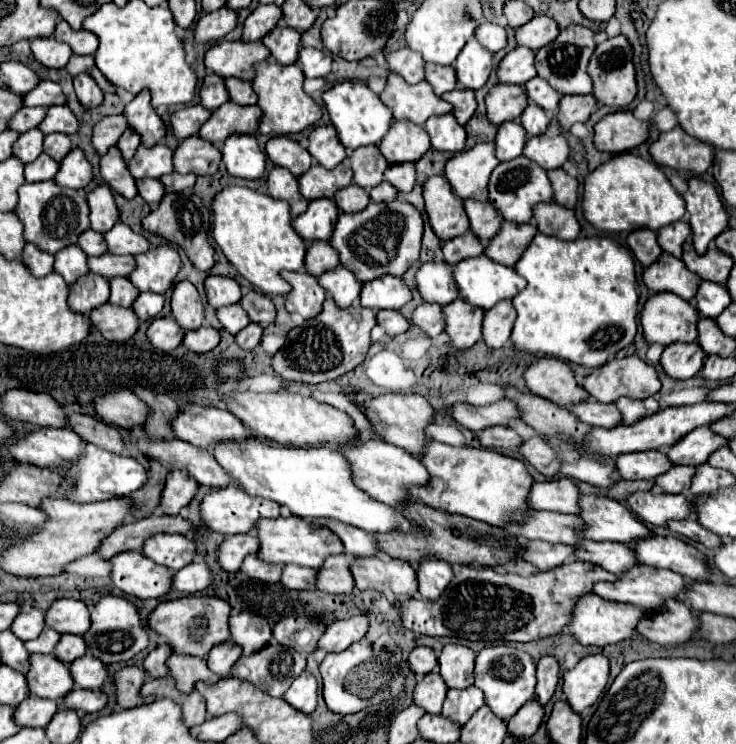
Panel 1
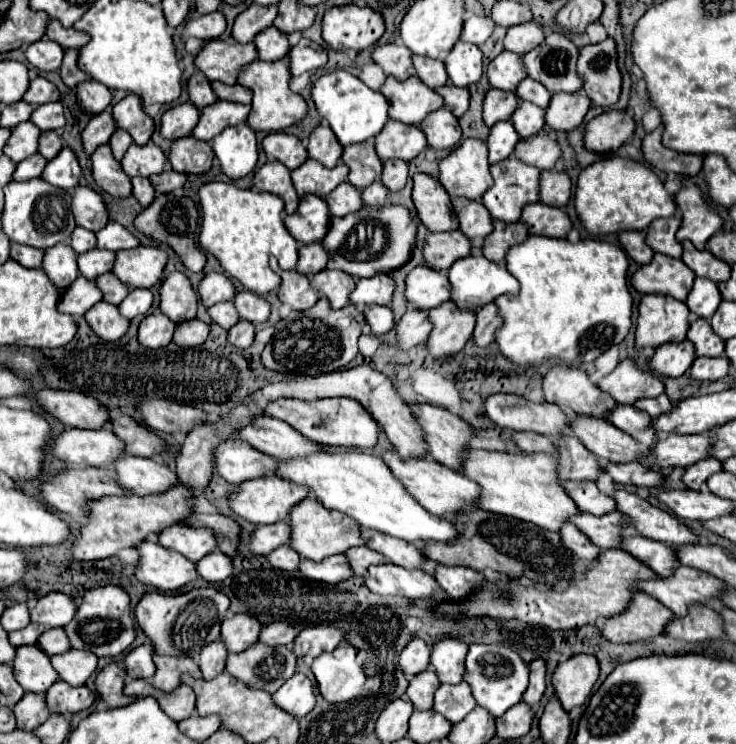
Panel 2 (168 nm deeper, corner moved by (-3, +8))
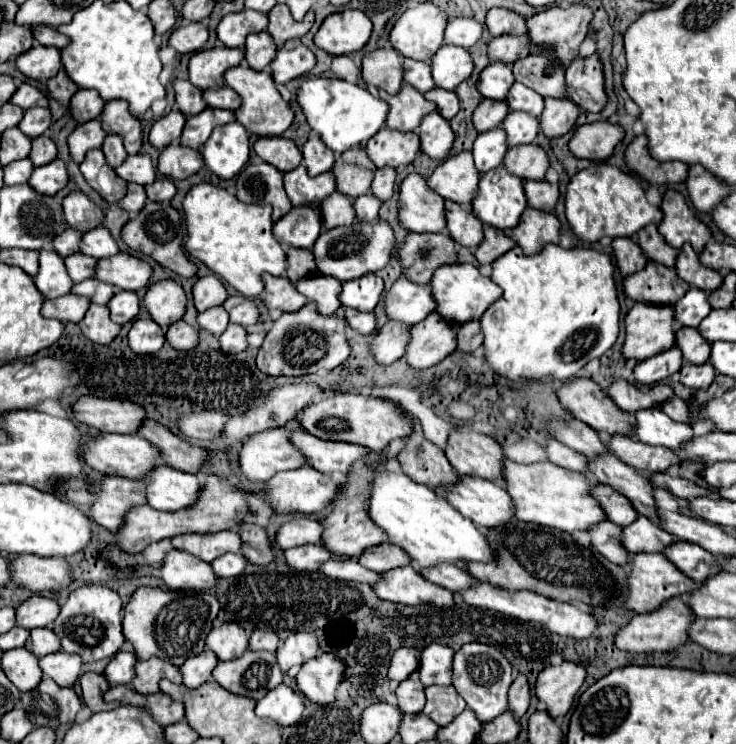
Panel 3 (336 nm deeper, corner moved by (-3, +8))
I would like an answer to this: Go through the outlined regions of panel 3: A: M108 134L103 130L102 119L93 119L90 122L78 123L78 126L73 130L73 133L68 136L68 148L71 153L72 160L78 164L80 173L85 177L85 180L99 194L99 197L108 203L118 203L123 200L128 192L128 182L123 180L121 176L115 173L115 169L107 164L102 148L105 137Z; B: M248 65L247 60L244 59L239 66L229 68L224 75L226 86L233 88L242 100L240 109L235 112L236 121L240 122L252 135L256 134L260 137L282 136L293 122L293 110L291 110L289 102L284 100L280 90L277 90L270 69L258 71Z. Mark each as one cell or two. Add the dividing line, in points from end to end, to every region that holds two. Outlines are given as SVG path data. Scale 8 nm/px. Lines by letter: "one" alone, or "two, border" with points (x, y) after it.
A: two, border (99, 149), (91, 149), (79, 165)
B: one

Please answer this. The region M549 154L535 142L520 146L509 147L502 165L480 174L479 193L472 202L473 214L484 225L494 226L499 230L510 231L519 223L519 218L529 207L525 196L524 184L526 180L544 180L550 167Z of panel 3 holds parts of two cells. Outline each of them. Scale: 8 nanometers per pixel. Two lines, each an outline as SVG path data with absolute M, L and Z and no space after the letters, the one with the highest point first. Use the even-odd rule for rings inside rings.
M535 142L509 147L502 165L515 176L526 180L544 180L550 167L549 154Z
M505 165L480 174L479 193L471 205L473 214L484 225L510 231L529 207L524 184L524 179L507 171Z

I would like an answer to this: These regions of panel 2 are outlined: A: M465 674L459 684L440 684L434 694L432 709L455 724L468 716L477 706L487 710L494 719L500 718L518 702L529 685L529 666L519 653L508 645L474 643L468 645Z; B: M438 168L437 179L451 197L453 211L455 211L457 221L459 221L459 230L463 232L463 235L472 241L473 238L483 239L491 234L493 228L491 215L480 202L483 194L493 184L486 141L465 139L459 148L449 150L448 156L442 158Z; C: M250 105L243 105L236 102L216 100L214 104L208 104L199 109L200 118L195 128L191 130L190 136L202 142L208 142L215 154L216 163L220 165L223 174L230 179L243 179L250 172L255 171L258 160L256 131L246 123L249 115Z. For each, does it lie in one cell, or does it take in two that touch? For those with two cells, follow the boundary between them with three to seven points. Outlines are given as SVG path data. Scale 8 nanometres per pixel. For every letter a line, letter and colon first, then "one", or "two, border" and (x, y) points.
A: two, border (463, 681), (470, 688), (470, 692), (477, 705)
B: two, border (451, 199), (453, 197), (467, 197), (479, 201)
C: two, border (245, 122), (227, 126), (210, 143)

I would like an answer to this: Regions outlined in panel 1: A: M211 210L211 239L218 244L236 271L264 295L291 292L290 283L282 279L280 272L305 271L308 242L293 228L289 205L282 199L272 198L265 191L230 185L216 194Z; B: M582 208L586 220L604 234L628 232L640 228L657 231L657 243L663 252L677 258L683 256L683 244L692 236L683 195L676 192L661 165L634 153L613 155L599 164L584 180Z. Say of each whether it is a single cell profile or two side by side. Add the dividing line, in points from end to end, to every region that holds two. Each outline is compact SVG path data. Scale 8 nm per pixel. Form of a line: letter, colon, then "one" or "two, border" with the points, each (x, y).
A: one
B: two, border (685, 218), (680, 218), (656, 230)

